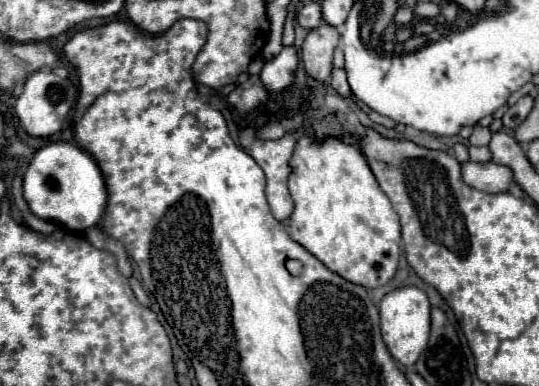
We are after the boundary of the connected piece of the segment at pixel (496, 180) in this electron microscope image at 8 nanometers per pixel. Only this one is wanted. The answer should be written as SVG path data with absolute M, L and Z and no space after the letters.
M467 162L463 164L463 180L481 192L499 194L499 192L507 192L509 186L513 184L513 172L493 162L485 162L485 164Z

